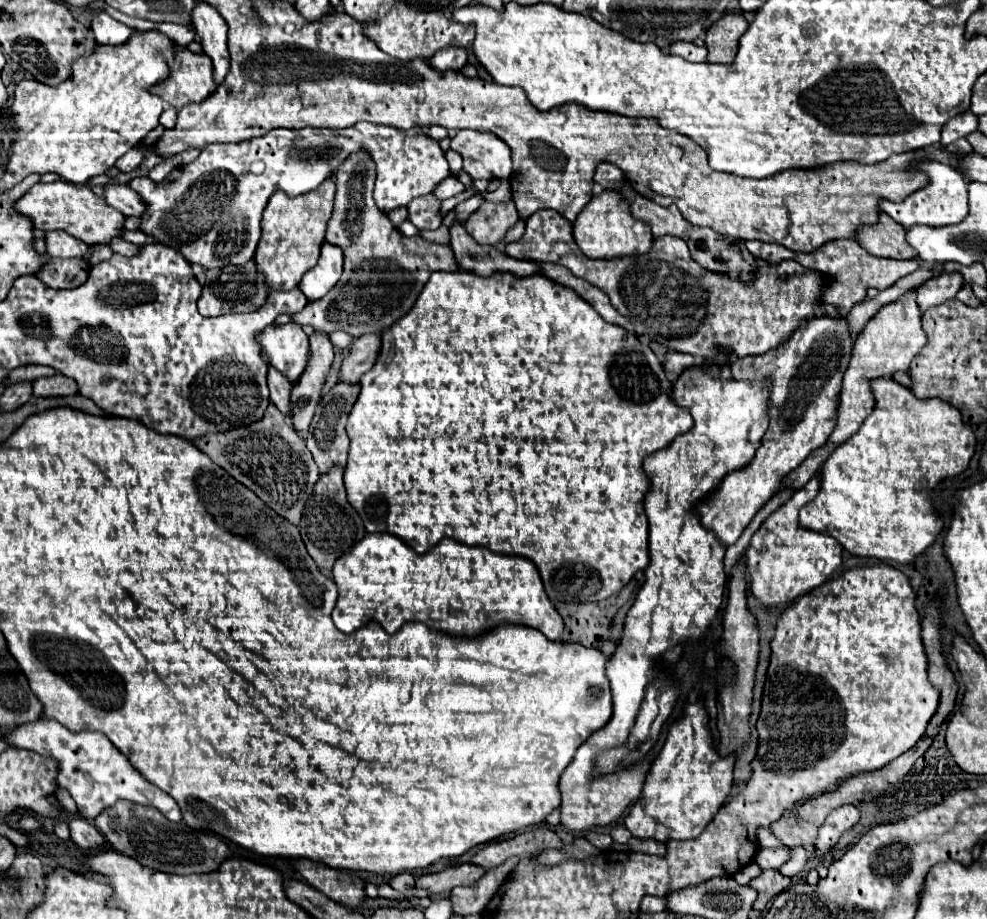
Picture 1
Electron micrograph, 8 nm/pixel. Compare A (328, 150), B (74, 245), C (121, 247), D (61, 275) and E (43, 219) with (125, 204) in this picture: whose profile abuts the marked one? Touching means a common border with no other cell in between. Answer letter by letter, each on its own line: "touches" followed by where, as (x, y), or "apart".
A: touches (138, 197)
B: apart
C: apart
D: apart
E: touches (113, 206)

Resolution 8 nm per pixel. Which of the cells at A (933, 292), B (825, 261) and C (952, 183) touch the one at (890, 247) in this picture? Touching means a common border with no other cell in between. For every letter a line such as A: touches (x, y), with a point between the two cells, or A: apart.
A: apart
B: touches (881, 256)
C: touches (893, 218)

